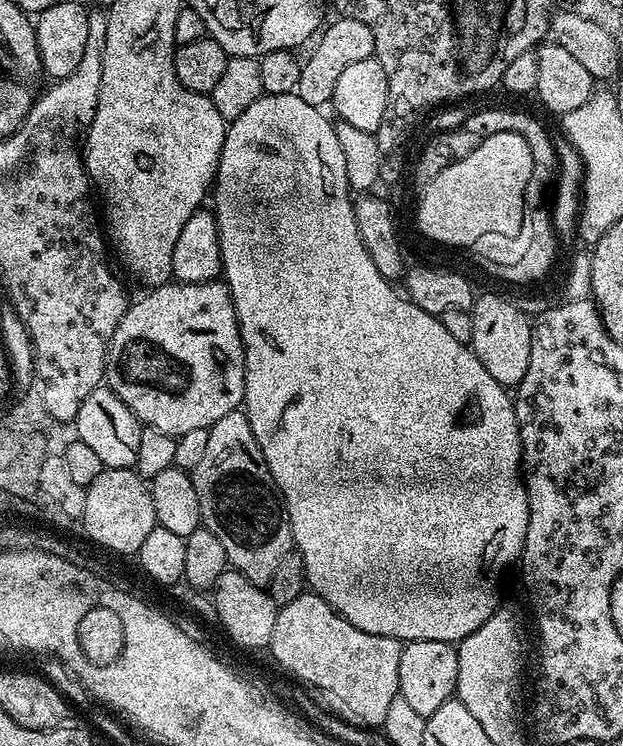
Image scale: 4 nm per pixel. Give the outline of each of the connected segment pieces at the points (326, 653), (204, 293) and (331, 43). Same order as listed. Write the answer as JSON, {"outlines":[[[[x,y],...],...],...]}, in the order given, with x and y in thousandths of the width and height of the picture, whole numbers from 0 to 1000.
{"outlines":[[[[490,791],[472,807],[448,811],[440,834],[440,850],[433,875],[469,906],[477,906],[488,917],[509,922],[520,932],[520,944],[539,960],[547,960],[571,976],[608,977],[620,962],[626,941],[642,930],[639,920],[639,882],[644,859],[624,853],[587,850],[575,845],[554,826],[544,826],[522,804],[499,791]]],[[[352,374],[332,375],[323,381],[291,381],[271,378],[246,385],[233,390],[226,402],[213,401],[199,417],[199,425],[189,432],[189,437],[180,449],[180,460],[173,462],[170,479],[170,515],[185,523],[193,534],[209,544],[209,550],[226,566],[226,570],[239,574],[252,574],[262,579],[287,582],[299,576],[324,576],[339,574],[350,560],[363,560],[363,555],[380,551],[392,540],[392,519],[395,517],[395,491],[392,489],[392,460],[385,446],[385,433],[376,416],[376,405],[364,381]]],[[[546,21],[533,34],[522,36],[512,47],[507,66],[496,72],[482,88],[482,103],[474,127],[480,138],[496,139],[509,147],[518,146],[531,135],[536,126],[536,115],[543,105],[567,83],[581,83],[581,78],[594,78],[604,72],[604,58],[594,35],[579,27],[570,27],[565,21]]]]}

